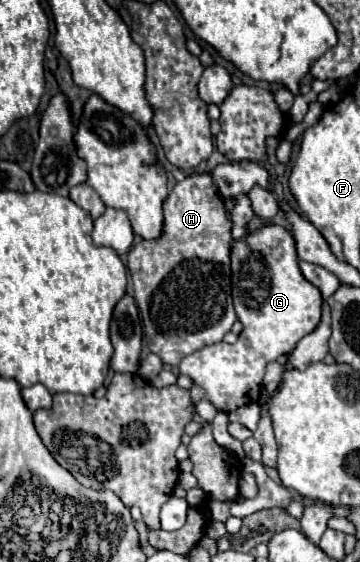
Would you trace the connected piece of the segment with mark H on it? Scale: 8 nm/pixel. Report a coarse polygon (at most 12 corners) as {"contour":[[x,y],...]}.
{"contour":[[212,177],[164,201],[128,271],[164,365],[236,321],[232,221]]}

